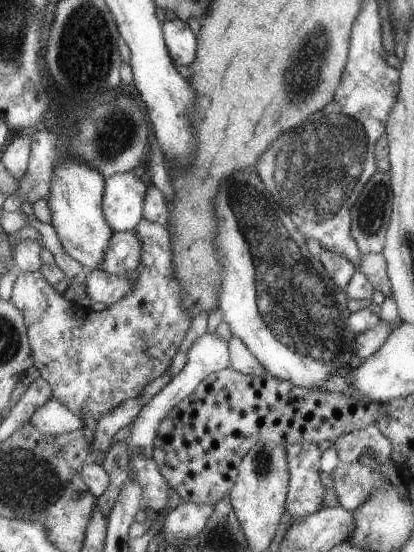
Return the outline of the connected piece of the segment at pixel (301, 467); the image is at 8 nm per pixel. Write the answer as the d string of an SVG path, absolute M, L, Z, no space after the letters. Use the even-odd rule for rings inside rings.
M296 442L287 448L290 462L290 491L286 498L286 510L290 515L288 525L301 522L307 515L313 514L323 508L325 500L325 486L322 479L322 454L317 443Z

